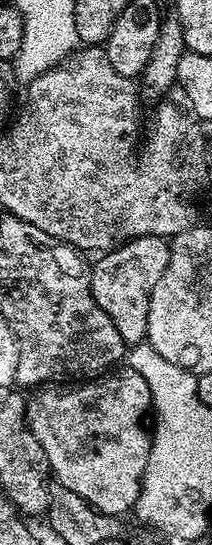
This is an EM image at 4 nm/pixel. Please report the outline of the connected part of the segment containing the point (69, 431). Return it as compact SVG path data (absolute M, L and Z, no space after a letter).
M118 368L113 372L95 376L81 384L47 384L33 391L30 403L24 407L26 425L40 440L50 461L53 477L61 486L76 492L102 514L123 516L135 509L142 487L142 474L150 455L151 435L142 427L142 417L151 409L150 389L140 372Z

